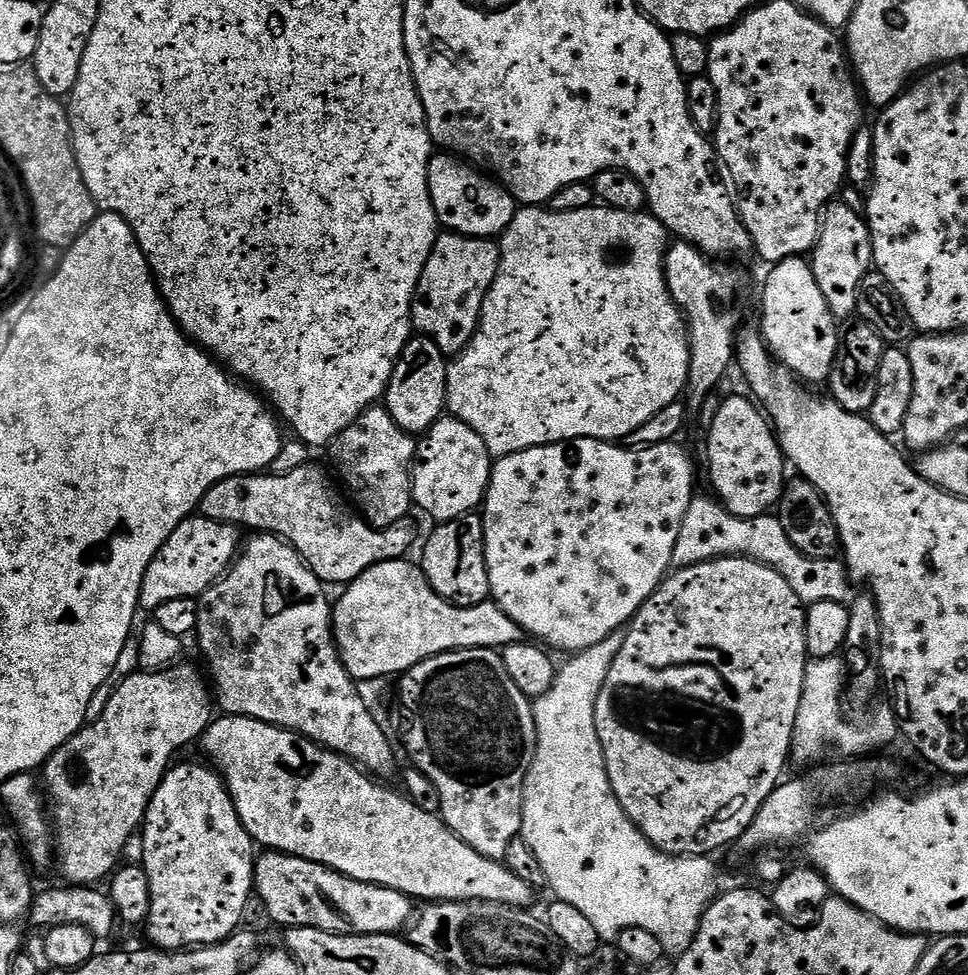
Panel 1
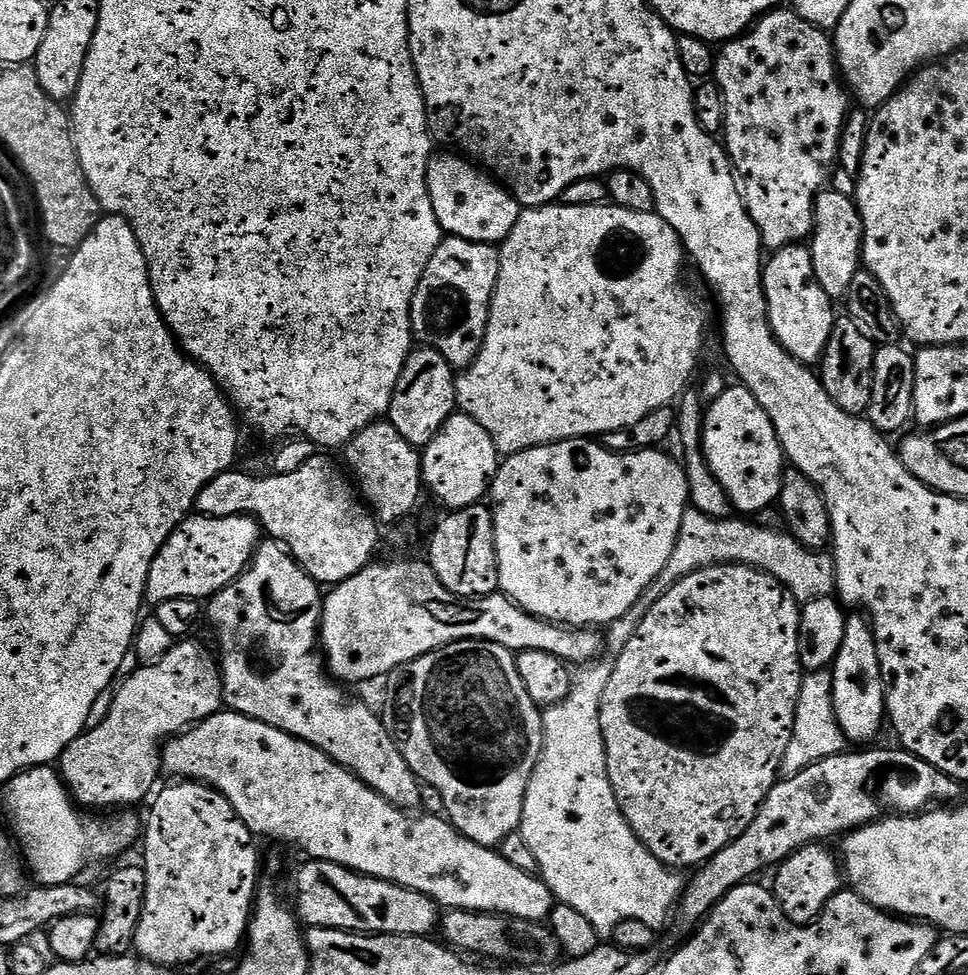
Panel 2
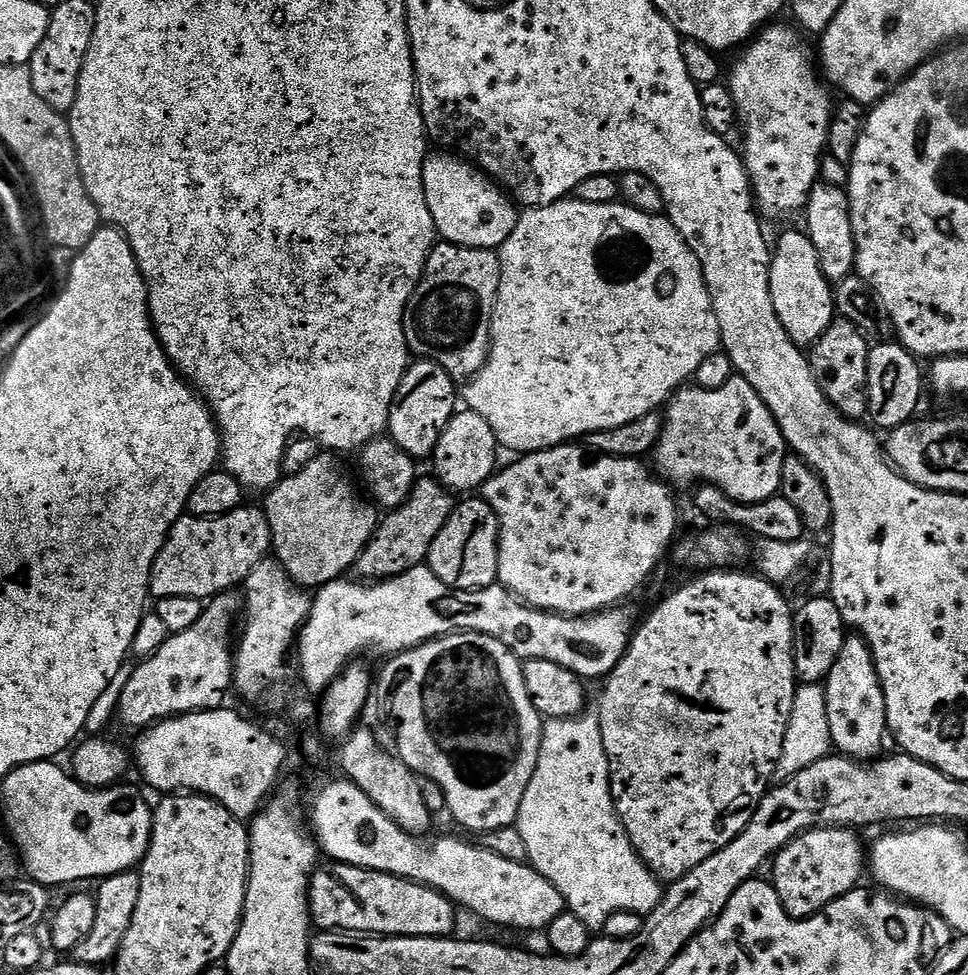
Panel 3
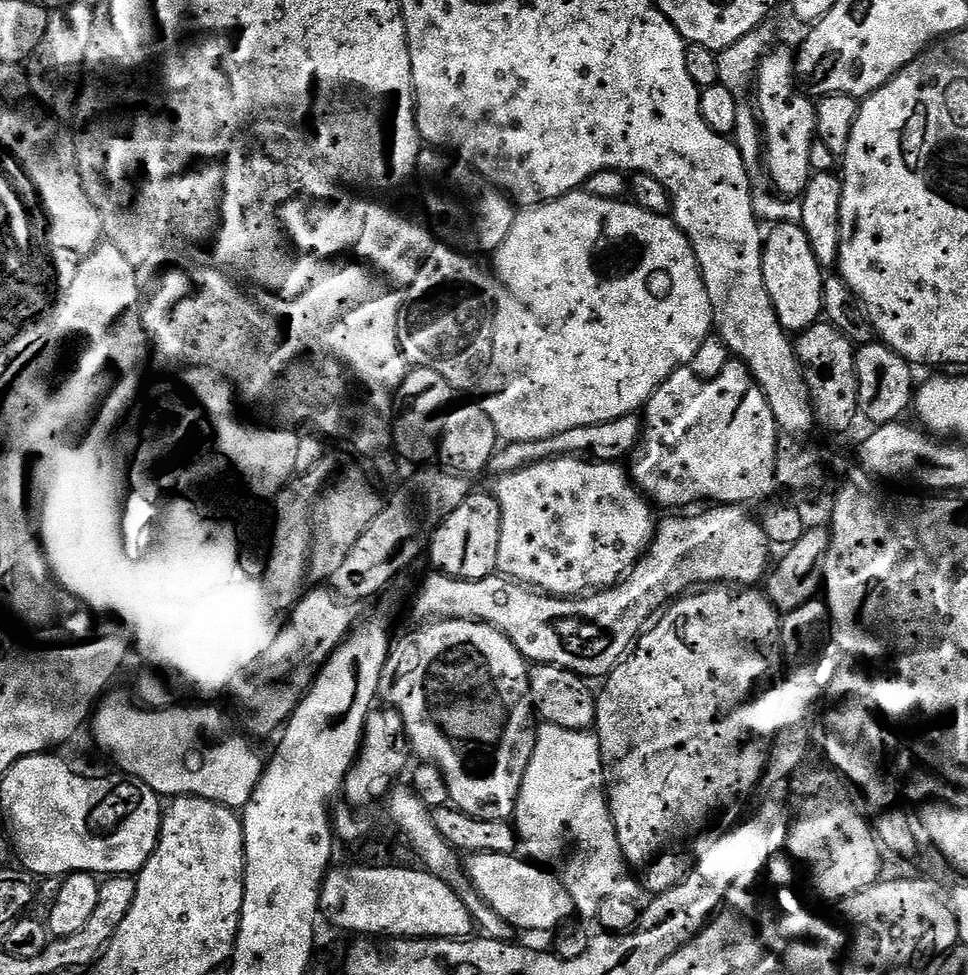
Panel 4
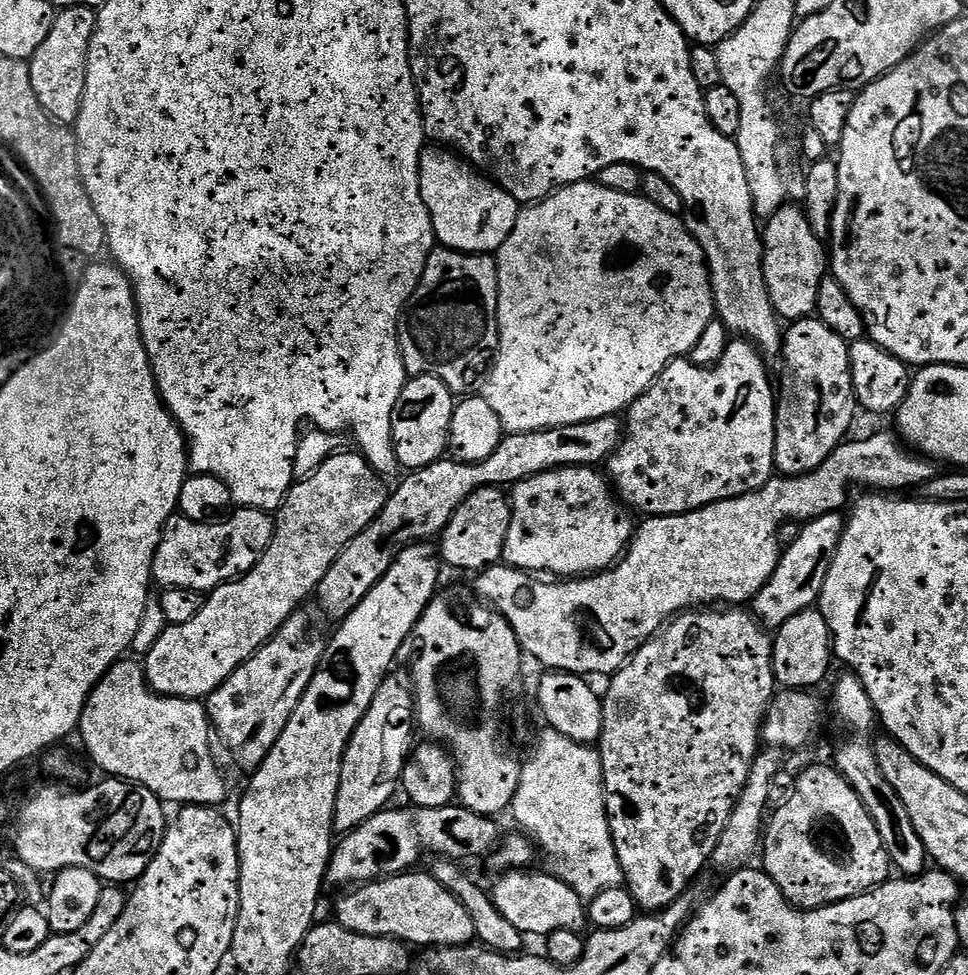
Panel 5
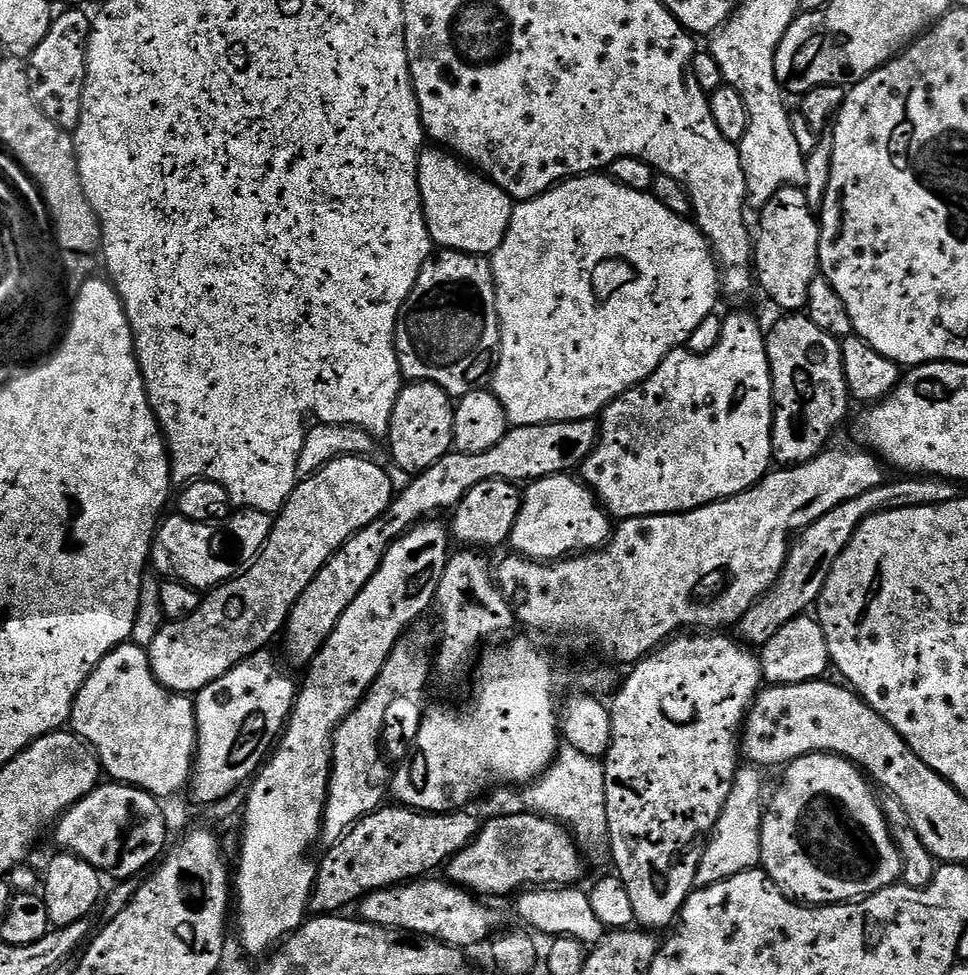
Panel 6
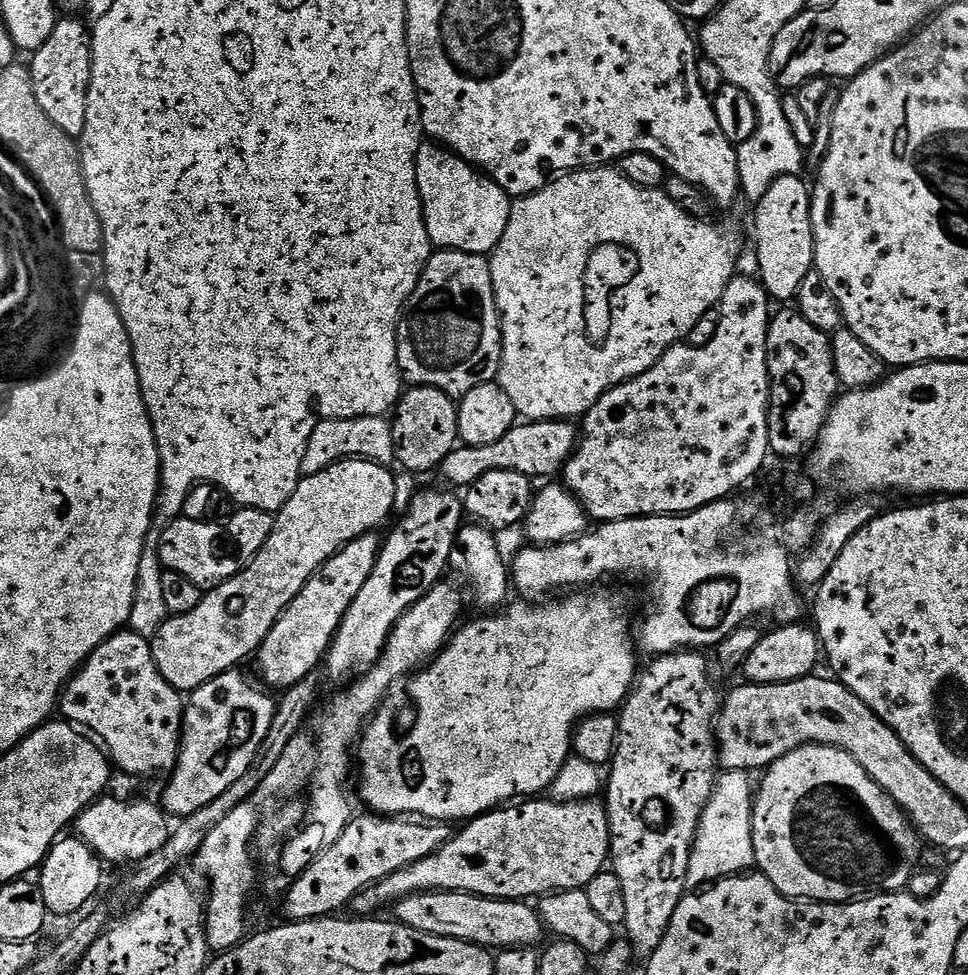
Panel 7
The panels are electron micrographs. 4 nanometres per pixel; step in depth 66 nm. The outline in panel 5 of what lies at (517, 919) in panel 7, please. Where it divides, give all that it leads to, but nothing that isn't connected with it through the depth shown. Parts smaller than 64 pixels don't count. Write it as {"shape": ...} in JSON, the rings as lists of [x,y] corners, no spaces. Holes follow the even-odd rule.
{"shape":[[[409,870],[401,876],[385,876],[382,880],[371,880],[368,884],[361,884],[355,890],[348,890],[336,904],[335,923],[341,924],[346,930],[357,932],[363,936],[393,936],[396,940],[403,940],[409,946],[421,944],[421,949],[453,948],[459,944],[470,944],[476,940],[474,918],[466,912],[466,906],[446,890],[427,871]]]}

